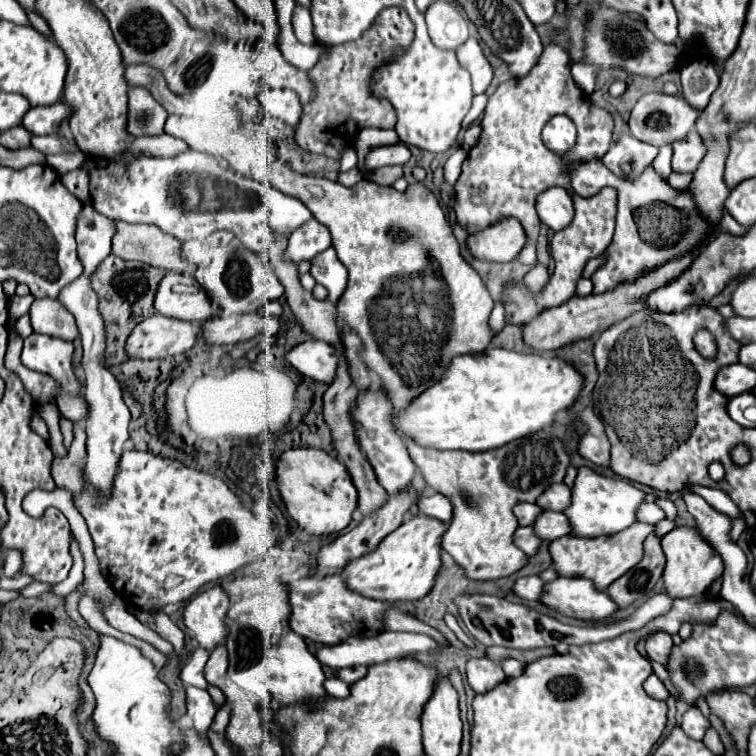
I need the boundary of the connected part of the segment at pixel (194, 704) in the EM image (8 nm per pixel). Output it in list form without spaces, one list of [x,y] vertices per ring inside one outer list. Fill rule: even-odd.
[[[189,686],[185,692],[187,692],[187,714],[193,718],[193,728],[205,740],[209,740],[207,738],[207,730],[209,730],[213,718],[215,718],[217,708],[215,708],[209,692],[193,688],[193,686]]]

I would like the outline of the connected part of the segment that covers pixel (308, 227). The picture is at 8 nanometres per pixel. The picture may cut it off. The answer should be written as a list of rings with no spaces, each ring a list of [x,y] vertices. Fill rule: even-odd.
[[[311,218],[301,228],[291,232],[285,254],[287,254],[287,260],[293,260],[295,264],[299,264],[301,260],[313,260],[319,252],[327,250],[329,246],[331,246],[329,230],[323,224],[319,224],[315,218]]]

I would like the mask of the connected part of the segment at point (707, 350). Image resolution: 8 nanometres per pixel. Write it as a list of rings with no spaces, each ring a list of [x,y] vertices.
[[[699,330],[699,332],[695,334],[693,342],[695,342],[695,346],[697,346],[697,352],[699,352],[703,358],[711,360],[711,358],[717,356],[717,342],[715,342],[715,336],[713,336],[709,330]]]

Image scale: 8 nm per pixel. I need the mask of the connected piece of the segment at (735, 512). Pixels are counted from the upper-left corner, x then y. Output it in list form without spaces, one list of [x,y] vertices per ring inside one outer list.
[[[691,486],[691,492],[703,496],[715,510],[727,514],[729,518],[741,518],[741,510],[737,504],[733,504],[733,500],[729,498],[729,494],[721,492],[721,490],[713,490],[713,488],[705,488],[705,486]]]

